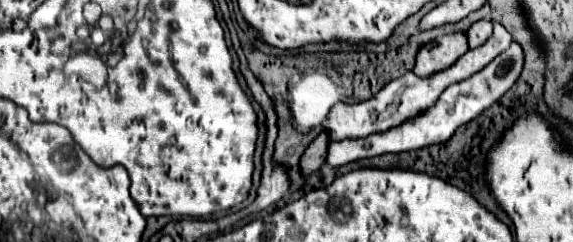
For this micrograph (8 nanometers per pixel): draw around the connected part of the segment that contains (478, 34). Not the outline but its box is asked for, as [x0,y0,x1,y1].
[466,19,492,49]

